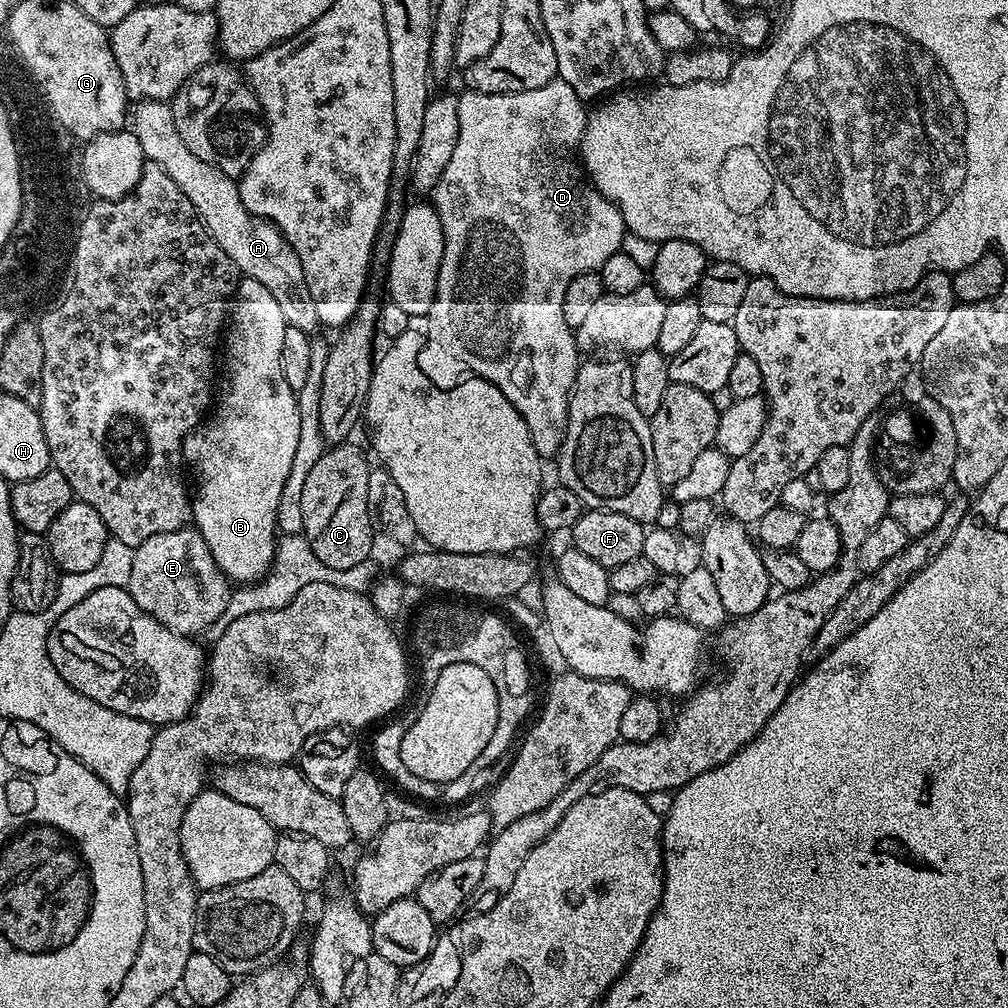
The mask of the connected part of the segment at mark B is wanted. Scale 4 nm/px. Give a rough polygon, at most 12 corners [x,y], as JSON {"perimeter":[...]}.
{"perimeter":[[244,276],[192,520],[240,586],[272,569],[298,445],[288,324]]}

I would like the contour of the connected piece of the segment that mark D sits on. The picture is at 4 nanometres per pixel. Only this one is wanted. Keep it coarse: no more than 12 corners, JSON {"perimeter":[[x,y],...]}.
{"perimeter":[[459,93],[433,342],[559,453],[620,251],[585,101]]}

